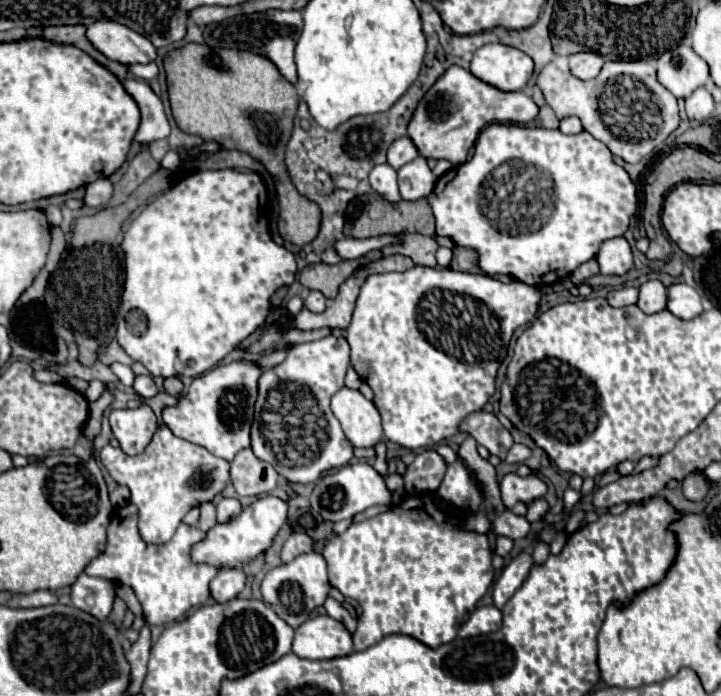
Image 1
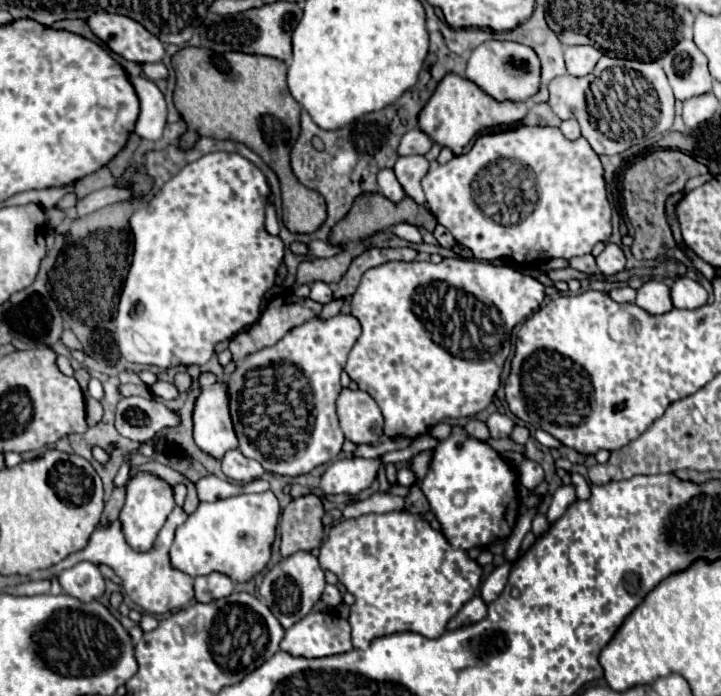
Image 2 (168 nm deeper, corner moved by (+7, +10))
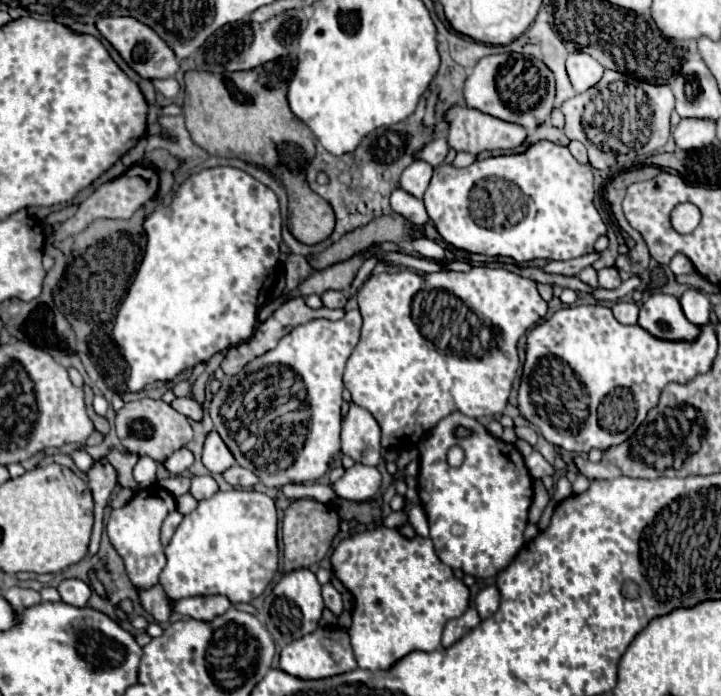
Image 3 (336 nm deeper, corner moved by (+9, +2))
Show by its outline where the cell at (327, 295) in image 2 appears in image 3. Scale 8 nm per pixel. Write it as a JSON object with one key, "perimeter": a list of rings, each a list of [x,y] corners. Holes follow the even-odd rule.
{"perimeter":[[[328,290],[322,294],[322,302],[326,308],[344,308],[348,298],[342,294],[342,292],[336,292],[336,290]]]}

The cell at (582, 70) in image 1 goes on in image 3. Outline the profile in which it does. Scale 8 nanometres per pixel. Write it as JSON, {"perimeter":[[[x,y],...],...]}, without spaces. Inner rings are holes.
{"perimeter":[[[570,54],[568,62],[566,62],[566,70],[570,76],[572,86],[576,88],[576,92],[586,92],[588,88],[596,86],[604,74],[604,66],[594,60],[590,54]]]}

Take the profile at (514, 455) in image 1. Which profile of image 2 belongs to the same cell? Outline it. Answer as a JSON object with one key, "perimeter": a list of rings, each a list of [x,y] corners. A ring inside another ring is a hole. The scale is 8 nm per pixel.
{"perimeter":[[[516,424],[516,426],[514,426],[514,430],[512,430],[512,434],[510,434],[510,440],[512,440],[512,442],[516,442],[516,444],[520,444],[520,446],[524,446],[524,444],[528,442],[528,438],[530,438],[528,428],[526,428],[526,426]]]}

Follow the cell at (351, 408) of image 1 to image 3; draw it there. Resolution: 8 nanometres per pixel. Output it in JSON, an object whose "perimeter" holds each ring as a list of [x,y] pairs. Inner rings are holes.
{"perimeter":[[[350,404],[350,410],[342,422],[342,452],[354,462],[366,466],[378,466],[380,454],[380,426],[372,414],[356,404]]]}

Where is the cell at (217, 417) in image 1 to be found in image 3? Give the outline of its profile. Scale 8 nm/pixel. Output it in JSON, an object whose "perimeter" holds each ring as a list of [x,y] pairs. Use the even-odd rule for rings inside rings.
{"perimeter":[[[210,432],[206,438],[202,462],[212,474],[222,474],[224,470],[228,470],[230,466],[236,464],[234,456],[230,454],[230,450],[226,448],[226,444],[222,442],[222,438],[216,432]]]}

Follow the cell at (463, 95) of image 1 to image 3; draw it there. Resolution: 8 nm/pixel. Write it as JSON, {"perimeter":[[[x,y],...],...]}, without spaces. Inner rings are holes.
{"perimeter":[[[454,106],[448,110],[446,120],[450,122],[450,134],[448,134],[448,144],[454,150],[462,150],[462,152],[470,152],[470,154],[480,154],[484,150],[510,150],[510,148],[518,148],[524,144],[526,140],[526,128],[518,126],[518,124],[510,124],[510,122],[502,122],[494,116],[488,116],[480,110],[474,108],[466,108],[466,106]]]}

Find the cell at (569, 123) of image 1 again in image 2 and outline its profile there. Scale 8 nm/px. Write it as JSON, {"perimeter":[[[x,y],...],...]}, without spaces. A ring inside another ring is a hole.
{"perimeter":[[[564,120],[564,122],[560,124],[560,130],[562,130],[562,134],[564,134],[566,138],[570,138],[570,140],[576,140],[576,138],[580,136],[580,126],[578,126],[576,120]]]}

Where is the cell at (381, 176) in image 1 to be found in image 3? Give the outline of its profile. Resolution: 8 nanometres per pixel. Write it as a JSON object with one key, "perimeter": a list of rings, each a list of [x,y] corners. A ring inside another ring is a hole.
{"perimeter":[[[394,190],[390,204],[392,204],[394,212],[402,214],[406,220],[410,220],[416,226],[424,226],[424,224],[430,222],[428,212],[424,208],[424,202],[420,198],[414,198],[406,190]]]}

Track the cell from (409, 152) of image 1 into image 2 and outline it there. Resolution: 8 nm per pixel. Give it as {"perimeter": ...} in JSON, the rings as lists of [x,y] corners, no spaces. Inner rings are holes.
{"perimeter":[[[414,128],[414,130],[408,130],[402,140],[400,140],[400,146],[398,146],[398,154],[400,156],[408,156],[408,154],[426,154],[432,146],[432,140],[420,130],[420,128]]]}

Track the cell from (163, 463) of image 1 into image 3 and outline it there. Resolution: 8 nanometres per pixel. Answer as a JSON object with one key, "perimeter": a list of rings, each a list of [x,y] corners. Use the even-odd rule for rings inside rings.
{"perimeter":[[[146,488],[140,490],[126,506],[110,512],[110,520],[106,524],[110,542],[120,554],[130,582],[138,590],[148,590],[158,584],[158,576],[166,564],[164,548],[160,544],[160,526],[172,510],[176,510],[176,500],[172,494],[164,488]]]}

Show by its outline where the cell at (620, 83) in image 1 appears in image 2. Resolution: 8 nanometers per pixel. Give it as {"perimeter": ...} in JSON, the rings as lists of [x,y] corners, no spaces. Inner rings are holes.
{"perimeter":[[[602,56],[594,72],[584,78],[570,74],[556,76],[548,84],[548,104],[562,120],[576,118],[582,136],[590,142],[596,154],[620,154],[634,144],[652,140],[672,128],[674,122],[674,94],[666,74],[658,62],[638,62]],[[606,102],[608,110],[592,110],[590,104]]]}

